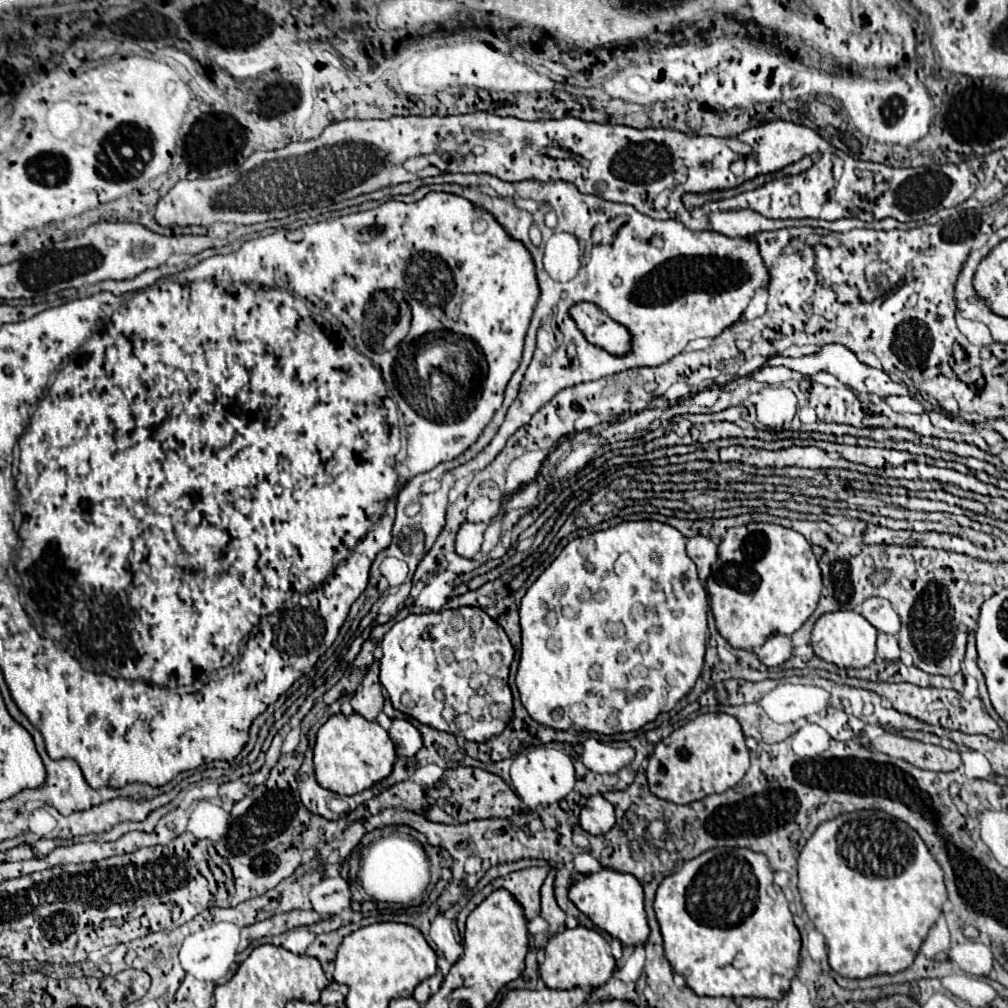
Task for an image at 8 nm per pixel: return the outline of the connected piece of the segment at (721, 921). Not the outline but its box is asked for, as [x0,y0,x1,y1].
[655,847,801,1001]

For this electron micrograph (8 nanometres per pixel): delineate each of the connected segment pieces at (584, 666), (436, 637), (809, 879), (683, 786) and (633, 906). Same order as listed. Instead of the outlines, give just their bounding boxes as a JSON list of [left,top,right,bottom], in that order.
[[517,521,707,735],[381,607,515,741],[799,811,947,979],[645,713,749,805],[569,869,649,945]]

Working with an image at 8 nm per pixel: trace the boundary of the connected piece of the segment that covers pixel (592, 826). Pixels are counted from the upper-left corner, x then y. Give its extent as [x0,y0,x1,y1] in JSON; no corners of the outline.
[579,795,615,835]

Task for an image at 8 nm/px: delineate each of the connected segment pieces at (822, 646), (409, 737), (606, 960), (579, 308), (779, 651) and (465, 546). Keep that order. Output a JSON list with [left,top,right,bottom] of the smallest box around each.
[[811,611,877,669],[389,719,423,757],[539,927,615,989],[569,301,631,357],[755,635,793,667],[455,523,487,559]]

